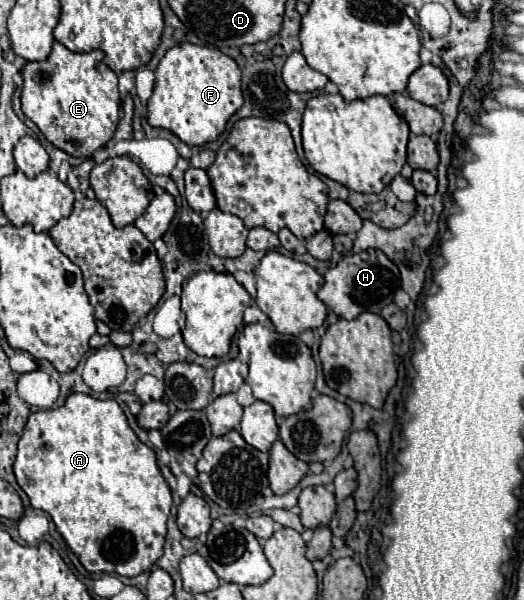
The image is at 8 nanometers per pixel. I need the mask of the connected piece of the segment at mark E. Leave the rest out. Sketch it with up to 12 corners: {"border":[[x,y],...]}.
{"border":[[55,42],[23,68],[21,110],[91,158],[119,122],[105,54]]}

